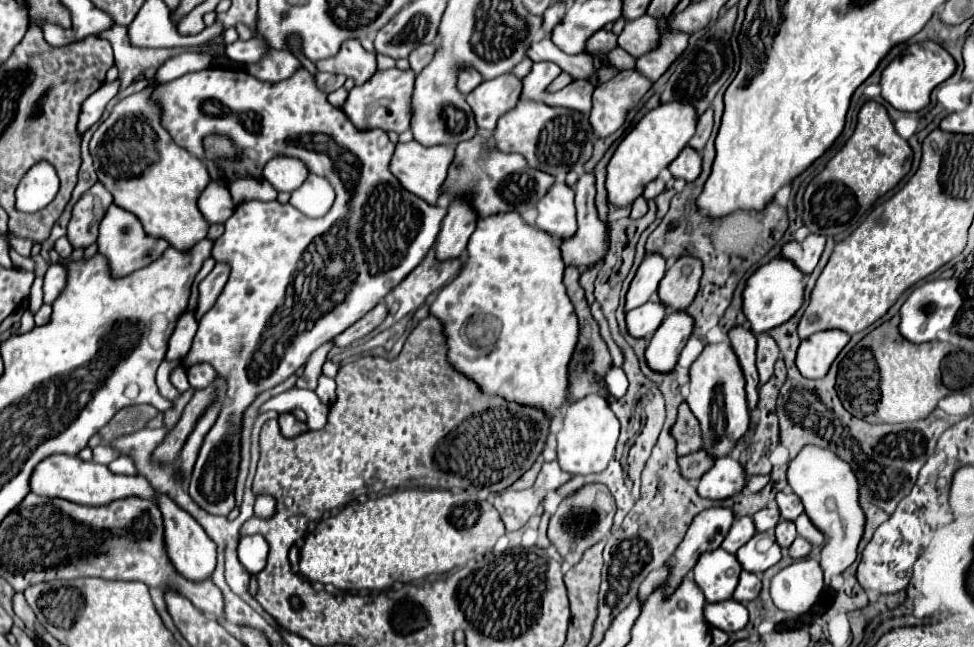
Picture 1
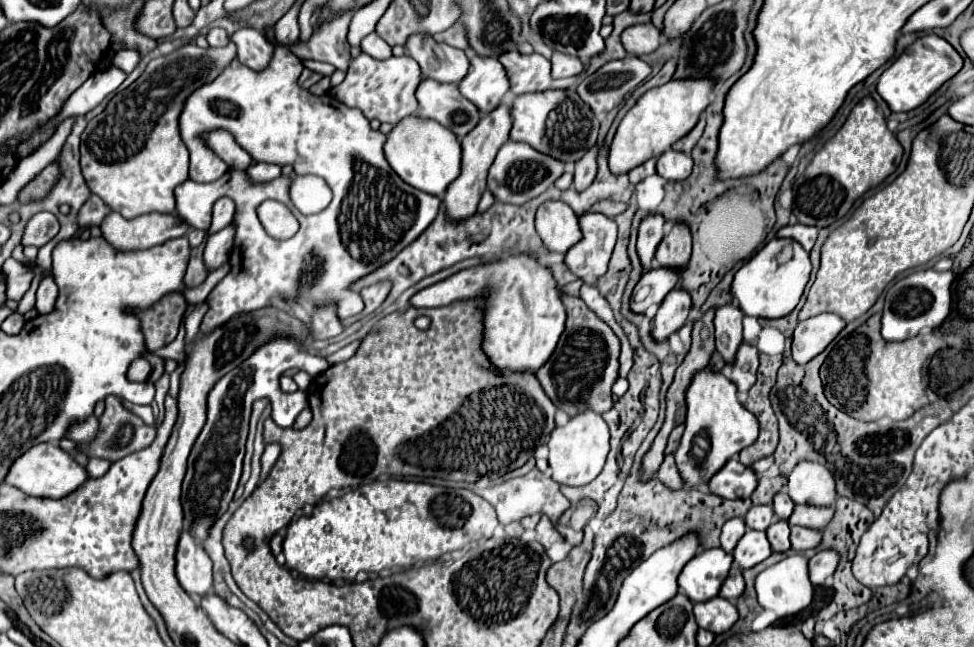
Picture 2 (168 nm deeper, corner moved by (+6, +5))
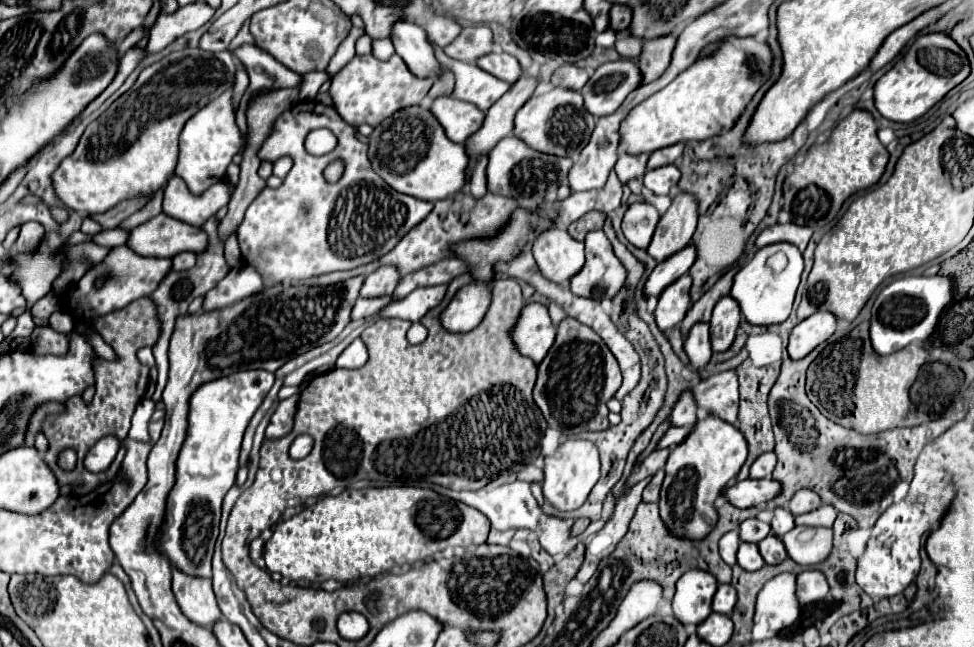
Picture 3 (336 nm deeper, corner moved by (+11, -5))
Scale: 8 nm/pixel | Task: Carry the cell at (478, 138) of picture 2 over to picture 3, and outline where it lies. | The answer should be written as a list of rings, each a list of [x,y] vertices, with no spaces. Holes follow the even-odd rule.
[[[523,74],[515,84],[509,86],[509,90],[489,108],[485,122],[481,130],[467,140],[467,152],[471,158],[477,158],[477,154],[489,154],[491,148],[505,138],[507,134],[513,132],[513,120],[517,110],[531,98],[539,84],[537,76]]]

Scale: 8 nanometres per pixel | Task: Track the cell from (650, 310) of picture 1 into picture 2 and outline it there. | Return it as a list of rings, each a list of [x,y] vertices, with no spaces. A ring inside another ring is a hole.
[[[654,268],[654,272],[642,276],[636,284],[630,296],[630,310],[634,314],[644,314],[652,304],[662,304],[676,282],[678,276],[674,276],[674,272],[666,272],[666,268]]]

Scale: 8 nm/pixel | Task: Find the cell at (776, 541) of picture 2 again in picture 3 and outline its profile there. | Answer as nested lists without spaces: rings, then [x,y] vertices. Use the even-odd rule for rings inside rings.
[[[773,534],[763,538],[757,546],[759,546],[759,552],[761,552],[761,556],[767,564],[779,564],[787,558],[787,552],[785,552],[785,546],[783,546],[781,538],[777,538]]]

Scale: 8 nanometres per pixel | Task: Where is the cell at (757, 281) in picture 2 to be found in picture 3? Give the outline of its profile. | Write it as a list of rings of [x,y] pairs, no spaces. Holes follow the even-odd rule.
[[[779,242],[757,250],[757,254],[737,272],[733,288],[731,288],[731,294],[739,302],[741,314],[745,316],[745,320],[751,324],[759,324],[759,326],[771,326],[771,324],[785,322],[791,314],[791,306],[795,300],[795,290],[797,290],[799,280],[801,280],[801,272],[803,272],[803,256],[793,244]],[[779,250],[785,252],[787,266],[783,272],[775,274],[767,266],[767,258]]]

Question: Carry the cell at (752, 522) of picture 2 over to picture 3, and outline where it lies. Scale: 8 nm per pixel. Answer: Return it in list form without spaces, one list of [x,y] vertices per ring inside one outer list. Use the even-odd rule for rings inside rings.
[[[751,518],[751,520],[745,520],[739,528],[739,536],[743,542],[761,542],[765,536],[769,536],[771,532],[771,526],[767,522],[761,522],[757,518]]]

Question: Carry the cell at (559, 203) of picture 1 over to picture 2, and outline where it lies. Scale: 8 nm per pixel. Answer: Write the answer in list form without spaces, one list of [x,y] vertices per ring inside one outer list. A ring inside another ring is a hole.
[[[548,200],[538,206],[536,232],[540,234],[546,248],[564,254],[570,244],[576,244],[580,240],[578,216],[566,202]]]

